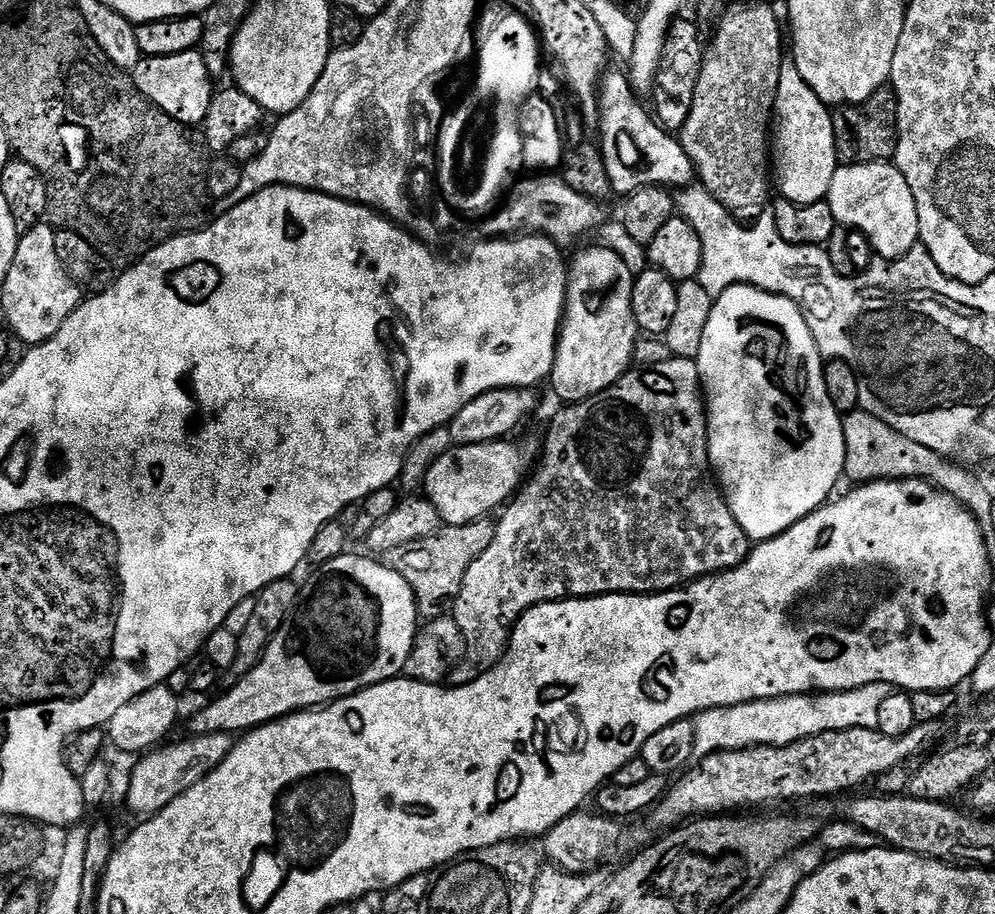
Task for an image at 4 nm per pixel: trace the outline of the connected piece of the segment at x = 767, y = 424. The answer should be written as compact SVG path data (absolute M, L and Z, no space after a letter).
M732 284L723 294L713 299L710 322L706 322L706 334L702 334L700 355L695 357L695 362L700 371L702 395L706 401L708 413L708 457L712 463L713 473L728 500L738 526L742 526L749 541L768 540L771 536L785 532L787 528L794 526L794 522L806 518L815 508L825 503L837 491L835 490L836 479L840 480L845 475L844 459L847 456L847 450L843 436L844 422L826 390L825 357L820 355L803 308L789 297L777 295L775 292L765 292L764 289L756 288L753 284Z

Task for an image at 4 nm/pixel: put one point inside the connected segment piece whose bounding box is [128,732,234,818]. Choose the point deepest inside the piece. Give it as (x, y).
(163, 772)

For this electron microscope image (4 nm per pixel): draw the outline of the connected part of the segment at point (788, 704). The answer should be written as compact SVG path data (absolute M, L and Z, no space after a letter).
M868 682L855 690L840 690L829 694L810 694L804 700L803 693L783 696L770 700L749 700L747 704L733 704L722 708L705 708L695 717L696 741L693 757L703 758L711 752L727 750L732 747L744 748L758 744L792 743L807 736L816 736L819 732L831 732L838 728L859 728L865 722L875 721L882 702L887 698L889 689L880 682Z

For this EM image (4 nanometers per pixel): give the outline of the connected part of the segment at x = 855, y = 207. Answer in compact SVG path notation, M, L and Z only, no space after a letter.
M883 160L845 163L834 174L833 181L829 184L826 199L832 208L837 225L845 225L852 230L857 228L872 243L872 248L876 251L875 255L877 257L893 258L904 256L919 241L918 206L906 178L900 173L895 163Z

